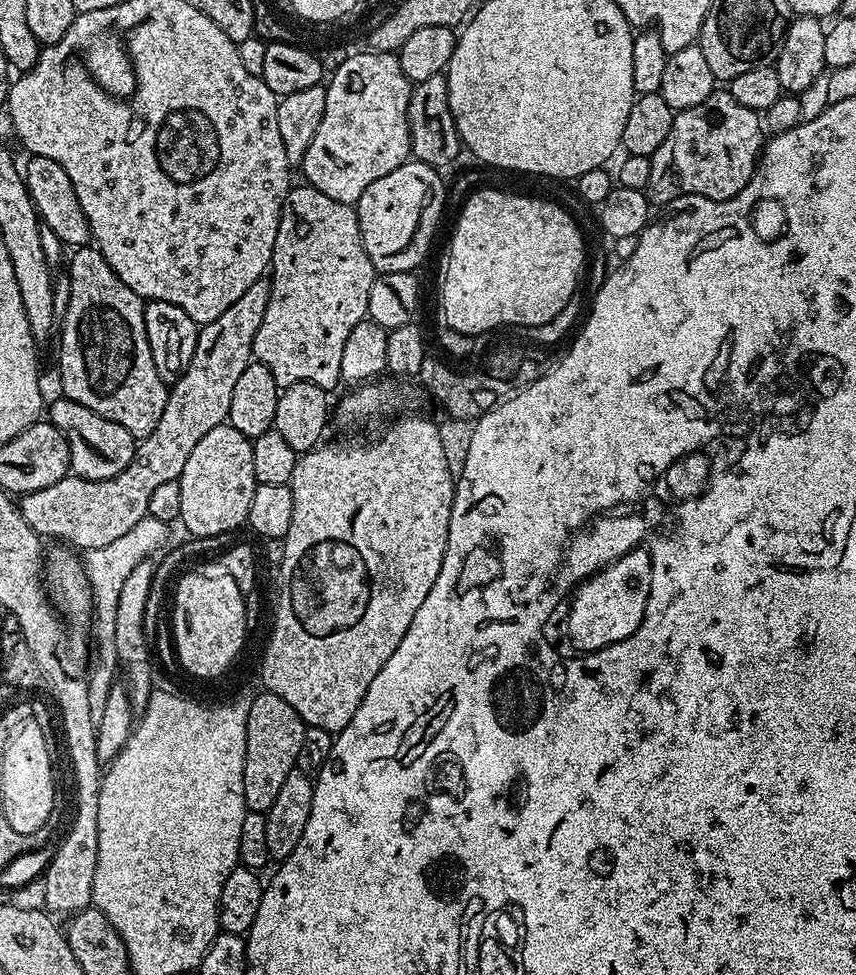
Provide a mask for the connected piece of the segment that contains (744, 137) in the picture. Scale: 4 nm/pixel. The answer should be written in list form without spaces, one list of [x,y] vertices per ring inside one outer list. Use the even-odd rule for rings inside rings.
[[[717,90],[698,106],[679,109],[673,115],[670,134],[652,155],[652,169],[646,189],[653,205],[671,205],[679,196],[704,196],[707,200],[728,200],[750,182],[766,135],[760,129],[761,113],[742,106],[727,90]]]

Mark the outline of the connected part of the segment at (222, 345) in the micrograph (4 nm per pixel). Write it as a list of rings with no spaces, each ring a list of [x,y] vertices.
[[[262,278],[254,282],[254,286],[250,286],[250,290],[246,290],[226,314],[218,314],[214,322],[199,329],[190,366],[171,385],[166,410],[162,410],[158,426],[154,426],[145,440],[137,443],[134,458],[122,474],[105,480],[83,480],[78,475],[69,474],[52,486],[19,497],[22,518],[30,522],[41,538],[53,536],[56,539],[53,541],[67,542],[76,550],[87,550],[107,546],[137,522],[142,522],[142,518],[148,515],[147,507],[154,490],[179,481],[194,446],[198,446],[198,442],[202,442],[218,423],[216,407],[227,405],[234,394],[234,382],[238,382],[242,370],[246,370],[253,359],[254,334],[258,334],[258,326],[262,326],[266,302],[270,302],[270,283]]]

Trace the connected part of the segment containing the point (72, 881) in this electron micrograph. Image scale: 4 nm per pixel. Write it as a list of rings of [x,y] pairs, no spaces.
[[[88,752],[76,760],[76,756],[68,760],[70,770],[74,772],[76,784],[76,808],[72,824],[59,848],[52,853],[52,860],[42,873],[45,884],[45,900],[43,907],[49,913],[71,916],[92,904],[94,870],[98,862],[98,794],[102,765],[100,760],[92,760]]]

